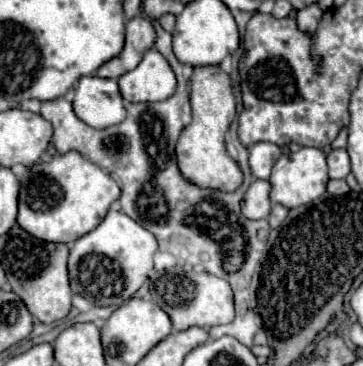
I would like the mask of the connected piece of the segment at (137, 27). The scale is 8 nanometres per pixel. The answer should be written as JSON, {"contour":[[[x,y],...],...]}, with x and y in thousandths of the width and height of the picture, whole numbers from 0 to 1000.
{"contour":[[[369,46],[364,57],[347,63],[347,123],[336,145],[298,172],[287,172],[264,205],[270,210],[298,210],[298,216],[325,216],[342,199],[364,194],[397,156],[397,145],[424,123],[430,112],[430,85],[419,74],[419,57],[408,46]]]}

